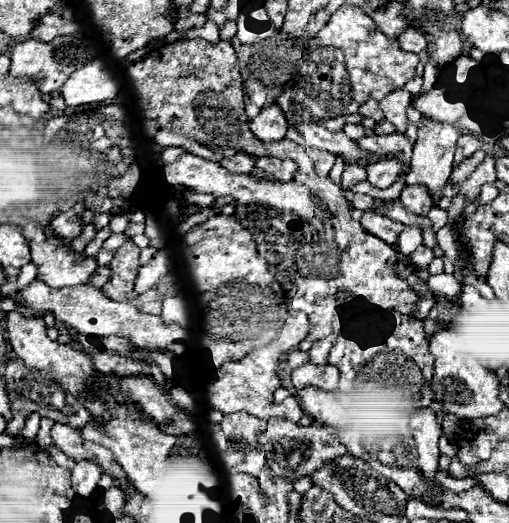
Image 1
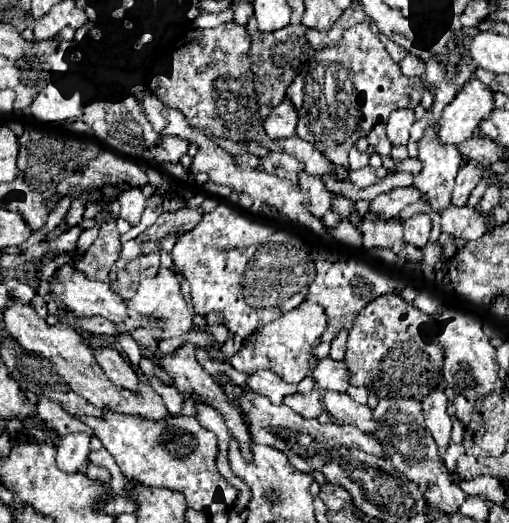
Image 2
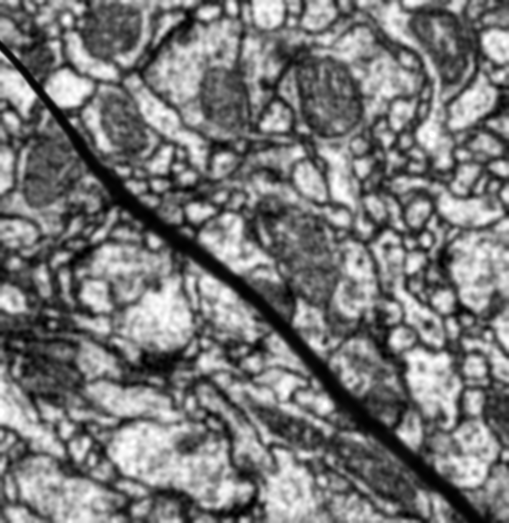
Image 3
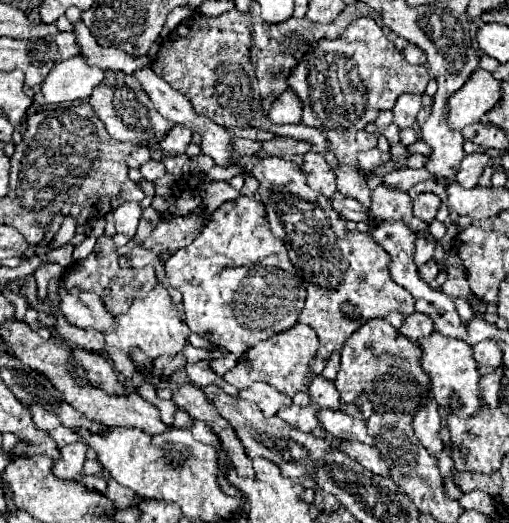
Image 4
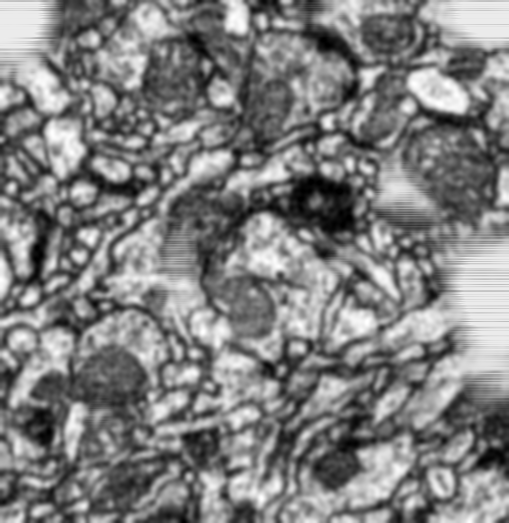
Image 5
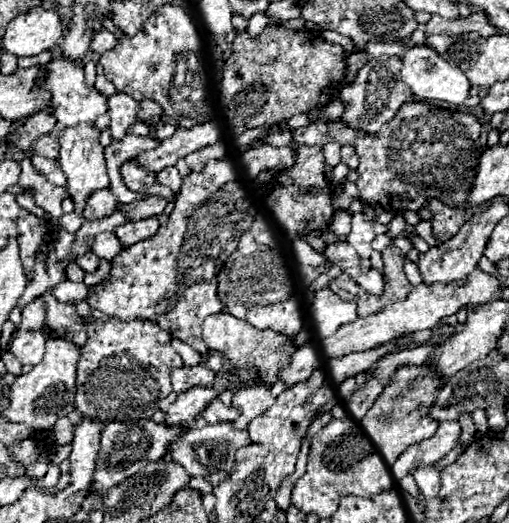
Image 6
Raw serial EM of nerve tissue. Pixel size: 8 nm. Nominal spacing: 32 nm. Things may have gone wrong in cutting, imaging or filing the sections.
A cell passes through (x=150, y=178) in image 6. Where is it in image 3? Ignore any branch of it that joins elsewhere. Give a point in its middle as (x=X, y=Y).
(x=401, y=185)

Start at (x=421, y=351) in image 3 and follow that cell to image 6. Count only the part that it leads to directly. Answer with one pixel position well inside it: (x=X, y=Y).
(x=38, y=398)

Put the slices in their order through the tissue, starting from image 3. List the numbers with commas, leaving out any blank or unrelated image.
3, 4, 2, 5, 1, 6

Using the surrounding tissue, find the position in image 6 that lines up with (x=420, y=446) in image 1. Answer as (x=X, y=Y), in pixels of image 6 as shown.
(x=90, y=451)

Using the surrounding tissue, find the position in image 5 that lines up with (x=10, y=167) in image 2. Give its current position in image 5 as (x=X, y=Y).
(x=504, y=196)

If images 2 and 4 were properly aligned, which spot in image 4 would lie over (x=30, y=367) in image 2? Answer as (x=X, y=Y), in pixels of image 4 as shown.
(x=25, y=380)

